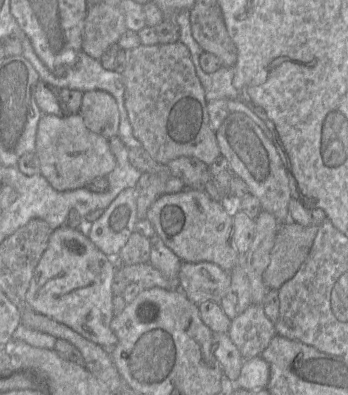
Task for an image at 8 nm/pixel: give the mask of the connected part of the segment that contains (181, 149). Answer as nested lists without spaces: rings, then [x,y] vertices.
[[[182,42],[140,45],[128,52],[125,70],[122,72],[125,85],[124,104],[134,137],[156,162],[167,165],[182,157],[194,157],[210,166],[221,155],[216,133],[209,125],[205,91],[196,74],[190,51]]]

